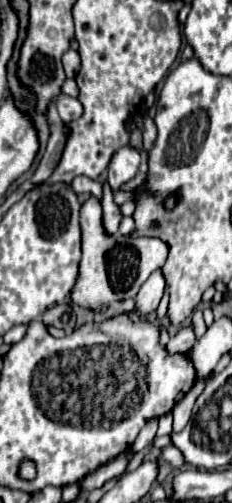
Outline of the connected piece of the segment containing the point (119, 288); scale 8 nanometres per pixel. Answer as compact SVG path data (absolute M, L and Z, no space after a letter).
M91 197L81 207L81 233L83 233L83 257L79 263L77 283L71 291L71 301L83 309L105 313L109 305L133 299L149 275L163 267L169 255L169 245L159 237L133 237L133 235L109 235L103 227L101 203Z

